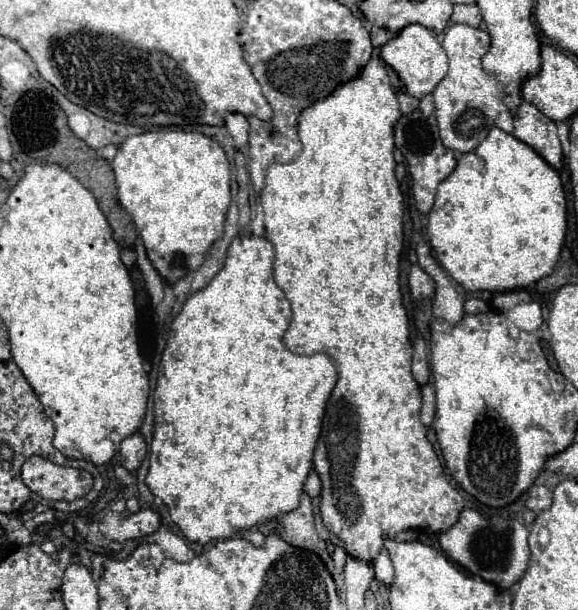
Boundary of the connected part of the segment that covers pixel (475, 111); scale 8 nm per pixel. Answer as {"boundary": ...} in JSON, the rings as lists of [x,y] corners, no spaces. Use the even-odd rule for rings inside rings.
{"boundary":[[[452,23],[444,33],[442,47],[450,59],[450,67],[446,77],[436,85],[432,97],[444,147],[468,153],[474,151],[488,137],[492,127],[512,133],[512,113],[502,103],[502,87],[498,87],[498,81],[486,75],[480,63],[482,55],[490,47],[490,35],[478,27]]]}

